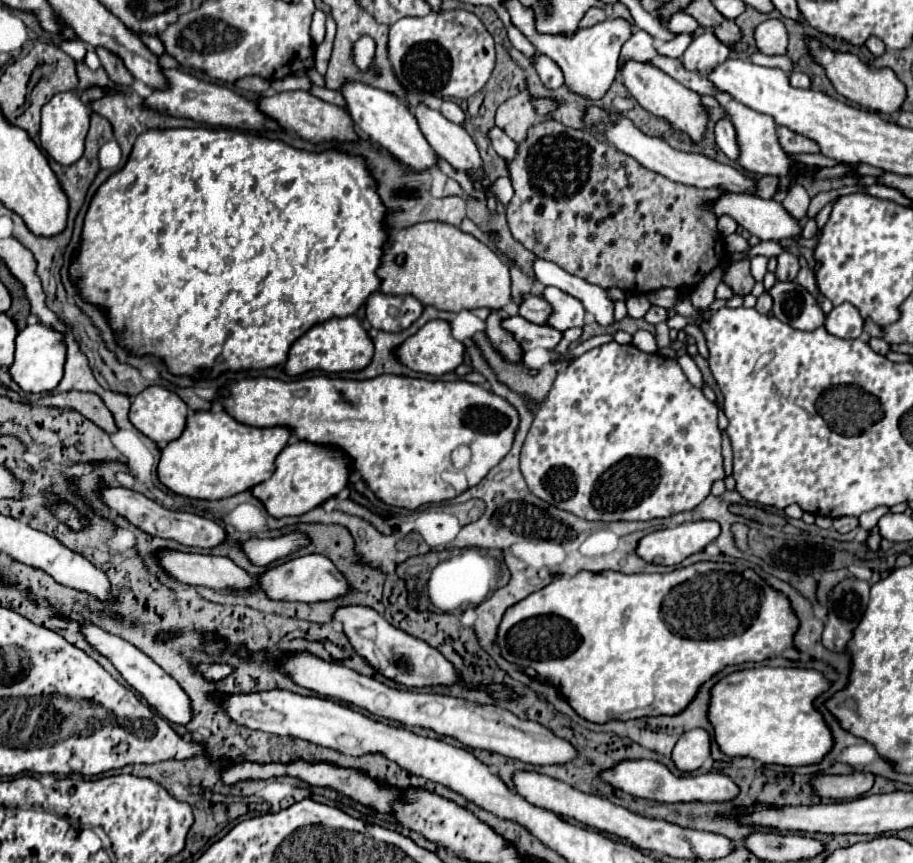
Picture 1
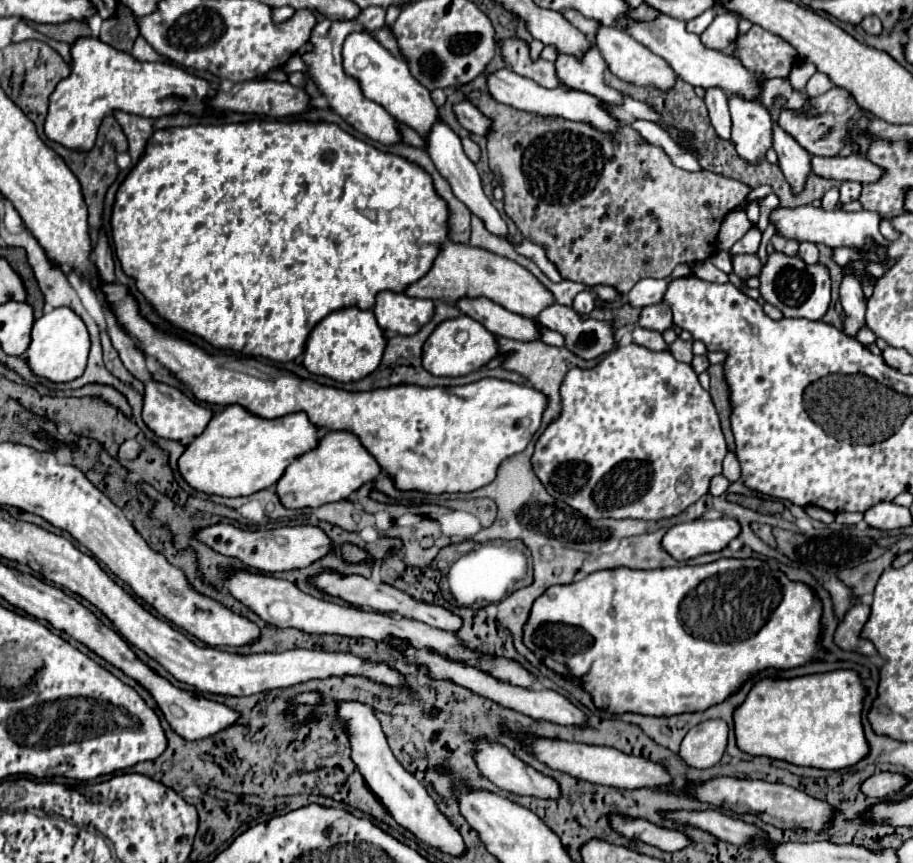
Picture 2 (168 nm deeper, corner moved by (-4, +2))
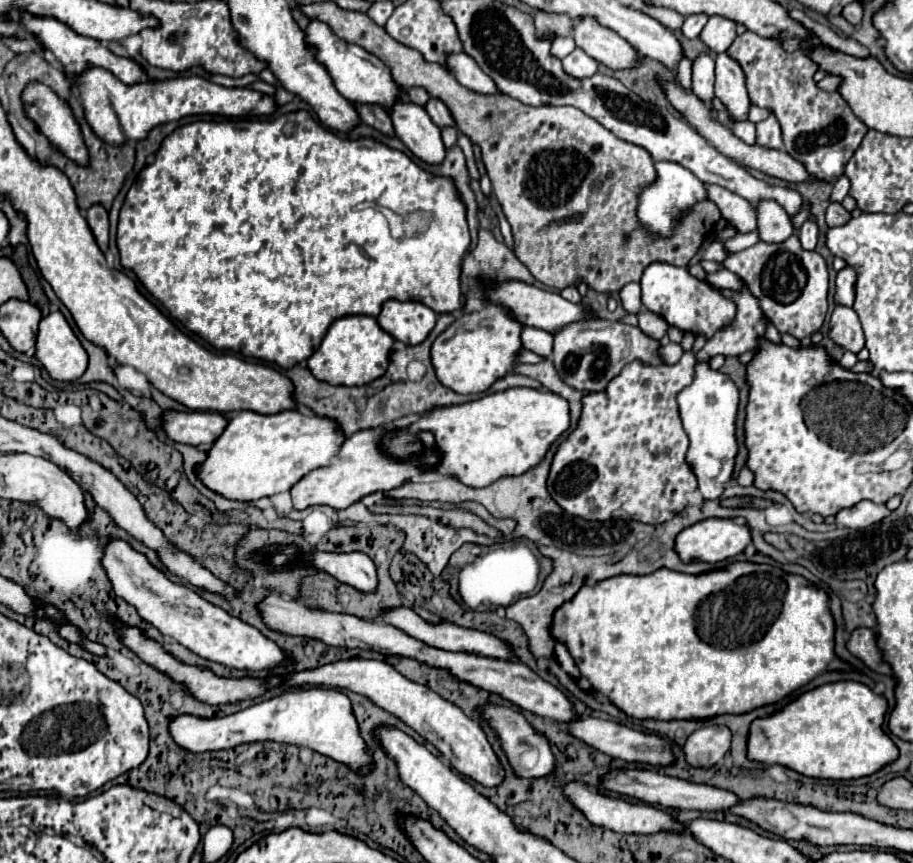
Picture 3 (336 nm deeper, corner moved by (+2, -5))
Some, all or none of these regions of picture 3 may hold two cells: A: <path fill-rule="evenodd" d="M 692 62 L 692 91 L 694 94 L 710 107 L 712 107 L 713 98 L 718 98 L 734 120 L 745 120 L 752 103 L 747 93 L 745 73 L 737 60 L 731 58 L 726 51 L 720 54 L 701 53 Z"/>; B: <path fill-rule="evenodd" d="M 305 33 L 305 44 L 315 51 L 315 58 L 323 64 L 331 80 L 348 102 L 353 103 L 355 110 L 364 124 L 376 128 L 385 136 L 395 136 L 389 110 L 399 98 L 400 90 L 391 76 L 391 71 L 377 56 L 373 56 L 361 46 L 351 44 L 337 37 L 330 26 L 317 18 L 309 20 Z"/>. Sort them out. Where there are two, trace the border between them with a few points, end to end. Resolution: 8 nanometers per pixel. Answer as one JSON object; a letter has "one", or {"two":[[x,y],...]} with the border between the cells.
{"A":{"two":[[715,54],[713,83],[715,96]]},"B":{"two":[[353,103],[378,103],[388,113]]}}

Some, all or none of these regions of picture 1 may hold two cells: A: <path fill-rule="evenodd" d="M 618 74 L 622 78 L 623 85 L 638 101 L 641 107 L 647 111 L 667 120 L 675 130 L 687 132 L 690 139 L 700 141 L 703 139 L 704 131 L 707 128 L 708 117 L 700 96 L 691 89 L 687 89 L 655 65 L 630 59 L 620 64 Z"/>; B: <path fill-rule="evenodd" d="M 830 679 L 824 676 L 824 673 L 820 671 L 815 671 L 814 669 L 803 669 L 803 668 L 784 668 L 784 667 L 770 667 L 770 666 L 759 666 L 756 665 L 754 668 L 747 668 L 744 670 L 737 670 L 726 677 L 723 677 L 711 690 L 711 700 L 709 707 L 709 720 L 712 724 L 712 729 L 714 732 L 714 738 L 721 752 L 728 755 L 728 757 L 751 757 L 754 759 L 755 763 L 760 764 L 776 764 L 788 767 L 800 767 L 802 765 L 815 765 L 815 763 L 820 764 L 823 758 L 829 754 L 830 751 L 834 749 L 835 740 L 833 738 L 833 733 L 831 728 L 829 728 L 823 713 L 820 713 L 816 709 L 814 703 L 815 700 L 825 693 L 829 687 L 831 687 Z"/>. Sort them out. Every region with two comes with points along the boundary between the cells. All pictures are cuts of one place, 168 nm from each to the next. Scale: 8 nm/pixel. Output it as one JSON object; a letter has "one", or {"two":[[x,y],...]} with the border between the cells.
{"A":"one","B":"one"}

